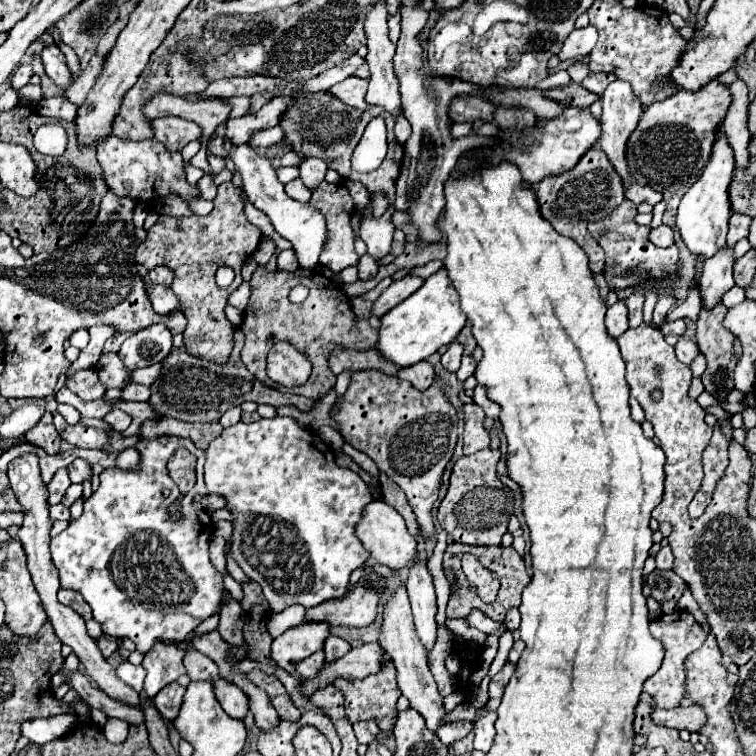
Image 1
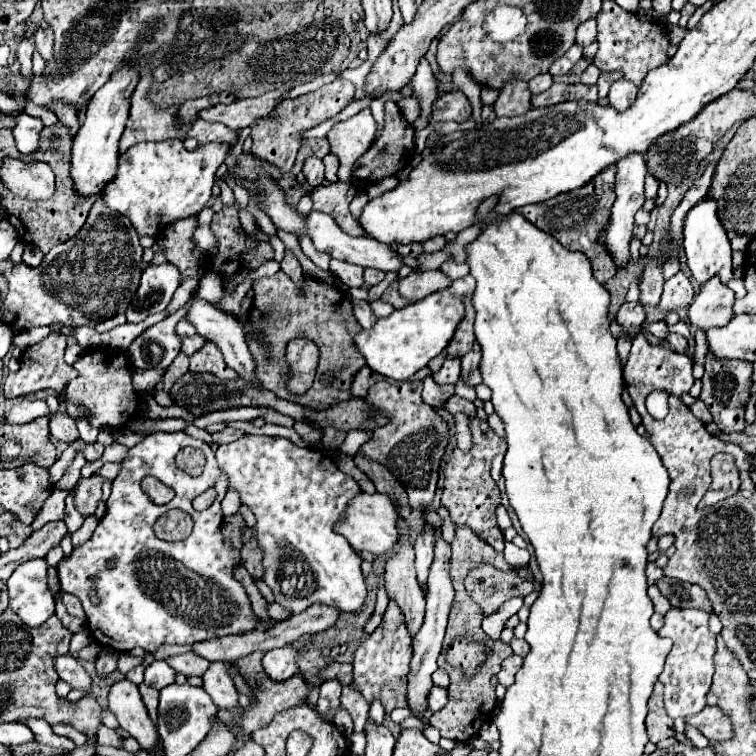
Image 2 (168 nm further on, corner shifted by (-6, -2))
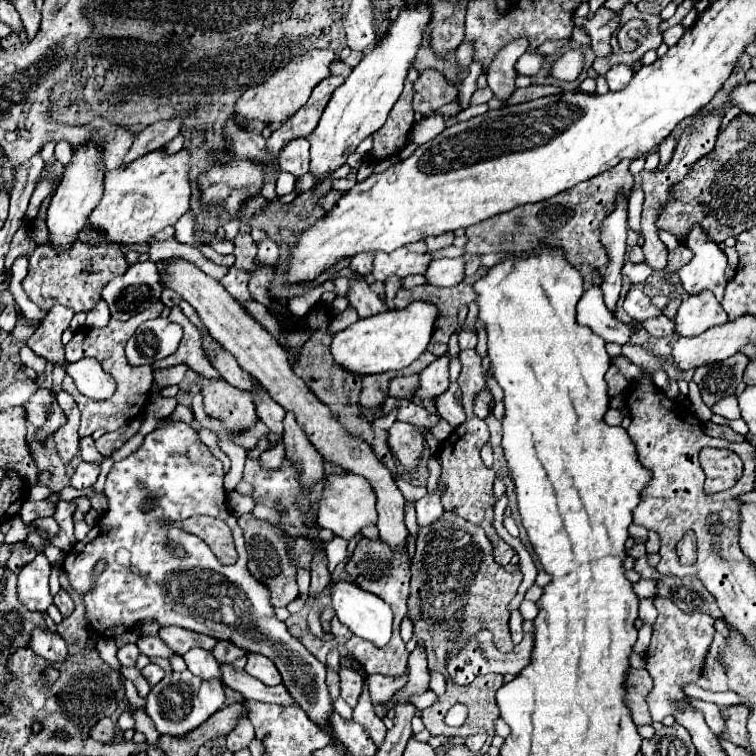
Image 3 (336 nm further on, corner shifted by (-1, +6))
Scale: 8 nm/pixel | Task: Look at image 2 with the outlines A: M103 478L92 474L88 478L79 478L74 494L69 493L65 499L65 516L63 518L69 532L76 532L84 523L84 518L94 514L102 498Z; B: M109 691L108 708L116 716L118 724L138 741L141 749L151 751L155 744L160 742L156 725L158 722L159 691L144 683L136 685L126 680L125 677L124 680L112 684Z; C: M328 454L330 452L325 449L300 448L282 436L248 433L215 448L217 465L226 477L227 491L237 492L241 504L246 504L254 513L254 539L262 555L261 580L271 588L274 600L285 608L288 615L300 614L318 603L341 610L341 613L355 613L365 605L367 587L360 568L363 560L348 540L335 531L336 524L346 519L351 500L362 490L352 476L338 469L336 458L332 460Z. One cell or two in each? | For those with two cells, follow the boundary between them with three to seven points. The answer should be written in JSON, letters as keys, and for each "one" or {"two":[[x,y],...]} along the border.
{"A":{"two":[[74,494],[73,504],[85,516]]},"B":{"two":[[138,685],[137,688],[147,714],[155,724]]},"C":"one"}

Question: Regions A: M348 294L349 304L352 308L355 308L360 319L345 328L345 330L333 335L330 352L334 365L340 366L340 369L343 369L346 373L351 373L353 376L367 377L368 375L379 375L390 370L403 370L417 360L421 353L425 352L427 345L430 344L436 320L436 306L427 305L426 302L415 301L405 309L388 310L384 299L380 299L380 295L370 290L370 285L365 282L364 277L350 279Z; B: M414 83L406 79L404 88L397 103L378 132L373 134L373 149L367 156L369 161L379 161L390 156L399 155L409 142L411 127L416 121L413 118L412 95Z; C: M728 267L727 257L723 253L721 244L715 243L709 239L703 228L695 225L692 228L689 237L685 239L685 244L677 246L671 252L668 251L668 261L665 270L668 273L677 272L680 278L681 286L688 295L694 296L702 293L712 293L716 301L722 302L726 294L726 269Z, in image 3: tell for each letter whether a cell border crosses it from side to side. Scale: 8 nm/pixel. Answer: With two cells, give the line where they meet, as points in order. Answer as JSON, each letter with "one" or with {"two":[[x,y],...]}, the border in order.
{"A":{"two":[[388,311],[375,313],[360,319]]},"B":"one","C":{"two":[[683,245],[692,252],[692,257],[675,271]]}}

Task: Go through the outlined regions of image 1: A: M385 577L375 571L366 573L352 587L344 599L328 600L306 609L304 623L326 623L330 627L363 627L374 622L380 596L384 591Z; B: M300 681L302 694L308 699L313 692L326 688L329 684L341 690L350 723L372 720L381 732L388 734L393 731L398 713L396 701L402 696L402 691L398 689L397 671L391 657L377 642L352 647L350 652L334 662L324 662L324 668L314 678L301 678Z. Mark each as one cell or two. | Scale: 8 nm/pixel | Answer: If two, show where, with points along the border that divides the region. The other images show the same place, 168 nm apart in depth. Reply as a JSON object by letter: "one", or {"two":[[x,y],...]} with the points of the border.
{"A":"one","B":{"two":[[385,653],[382,656],[382,666],[375,673],[361,679],[338,677],[333,683]]}}

